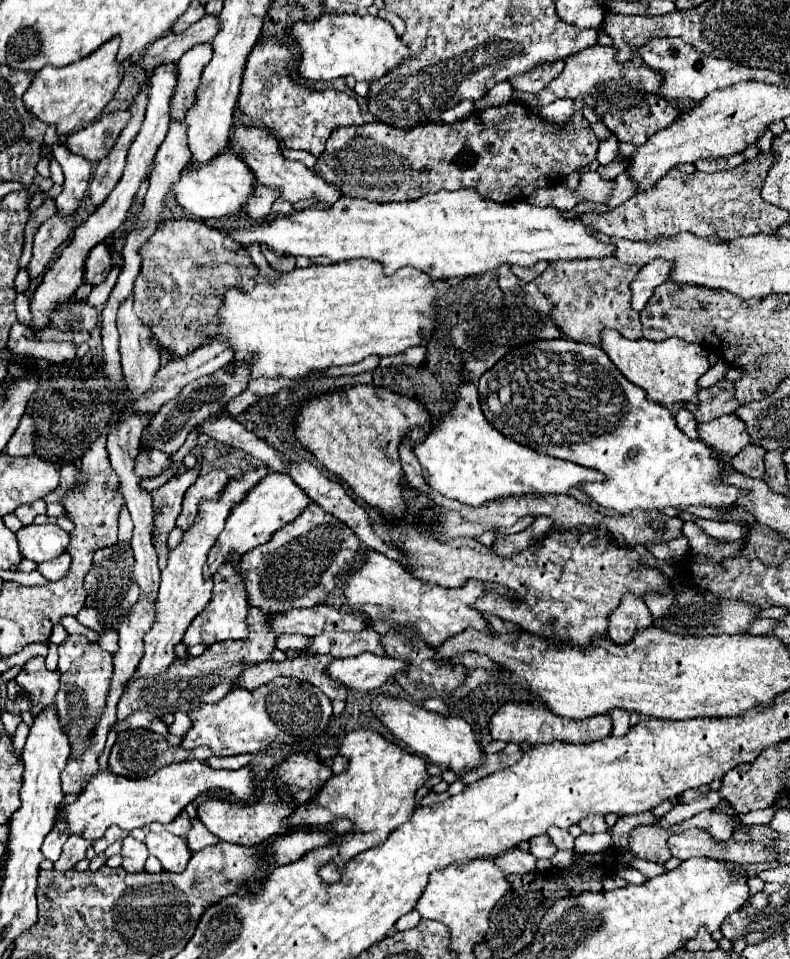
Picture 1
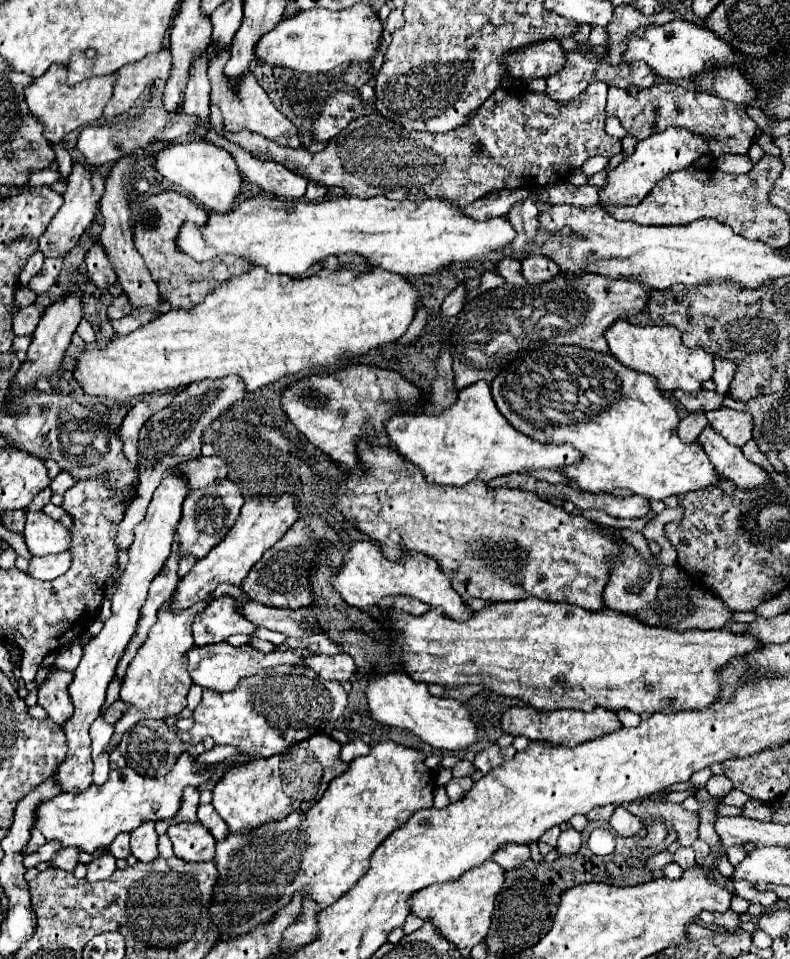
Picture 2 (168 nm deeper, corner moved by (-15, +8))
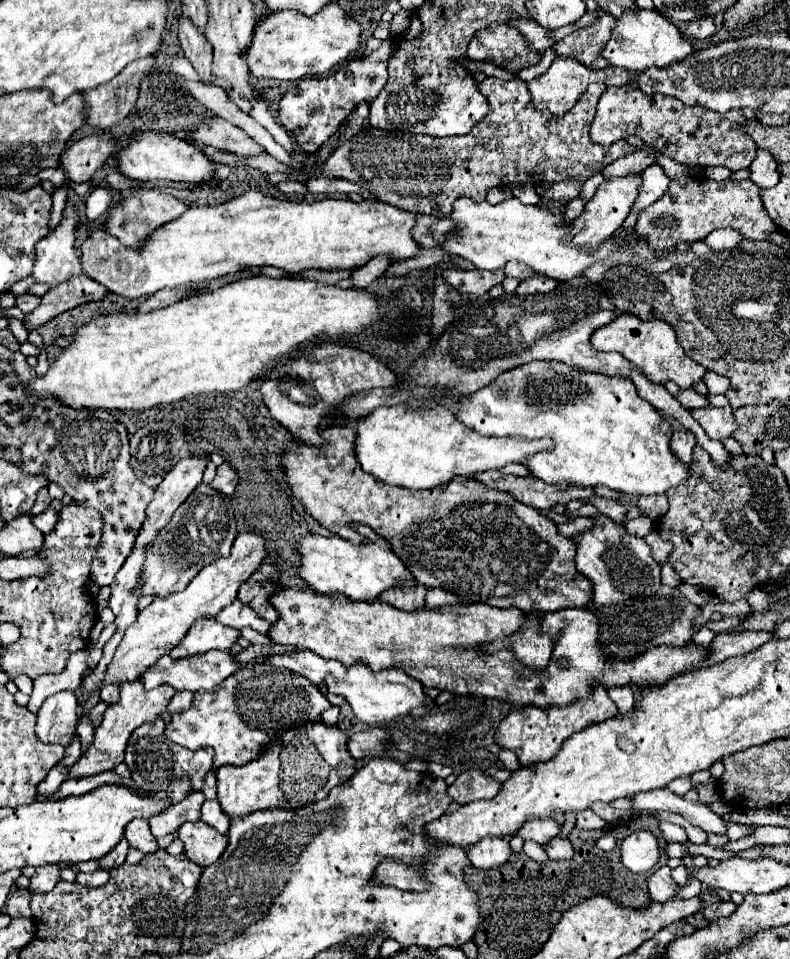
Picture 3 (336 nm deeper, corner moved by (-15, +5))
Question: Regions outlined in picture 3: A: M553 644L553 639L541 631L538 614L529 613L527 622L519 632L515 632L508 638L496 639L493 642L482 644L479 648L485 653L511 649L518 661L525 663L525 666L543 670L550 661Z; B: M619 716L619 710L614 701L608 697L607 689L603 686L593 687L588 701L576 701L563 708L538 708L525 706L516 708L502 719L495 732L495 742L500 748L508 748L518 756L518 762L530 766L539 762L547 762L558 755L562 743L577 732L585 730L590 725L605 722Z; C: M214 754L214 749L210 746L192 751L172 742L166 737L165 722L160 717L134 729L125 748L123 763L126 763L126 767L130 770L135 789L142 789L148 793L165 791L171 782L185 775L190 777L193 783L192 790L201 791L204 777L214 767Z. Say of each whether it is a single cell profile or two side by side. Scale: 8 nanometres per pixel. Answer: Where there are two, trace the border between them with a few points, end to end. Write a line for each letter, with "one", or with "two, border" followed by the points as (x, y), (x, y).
A: one
B: one
C: one

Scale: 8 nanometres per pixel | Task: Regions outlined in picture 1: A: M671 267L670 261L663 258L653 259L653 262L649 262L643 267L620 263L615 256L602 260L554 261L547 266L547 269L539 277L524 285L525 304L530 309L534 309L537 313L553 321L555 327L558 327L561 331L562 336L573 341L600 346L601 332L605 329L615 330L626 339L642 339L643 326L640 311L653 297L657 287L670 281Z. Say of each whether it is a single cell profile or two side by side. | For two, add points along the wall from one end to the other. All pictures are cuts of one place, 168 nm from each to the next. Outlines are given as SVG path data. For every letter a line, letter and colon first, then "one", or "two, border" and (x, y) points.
A: two, border (641, 267), (630, 283), (631, 305), (639, 312)

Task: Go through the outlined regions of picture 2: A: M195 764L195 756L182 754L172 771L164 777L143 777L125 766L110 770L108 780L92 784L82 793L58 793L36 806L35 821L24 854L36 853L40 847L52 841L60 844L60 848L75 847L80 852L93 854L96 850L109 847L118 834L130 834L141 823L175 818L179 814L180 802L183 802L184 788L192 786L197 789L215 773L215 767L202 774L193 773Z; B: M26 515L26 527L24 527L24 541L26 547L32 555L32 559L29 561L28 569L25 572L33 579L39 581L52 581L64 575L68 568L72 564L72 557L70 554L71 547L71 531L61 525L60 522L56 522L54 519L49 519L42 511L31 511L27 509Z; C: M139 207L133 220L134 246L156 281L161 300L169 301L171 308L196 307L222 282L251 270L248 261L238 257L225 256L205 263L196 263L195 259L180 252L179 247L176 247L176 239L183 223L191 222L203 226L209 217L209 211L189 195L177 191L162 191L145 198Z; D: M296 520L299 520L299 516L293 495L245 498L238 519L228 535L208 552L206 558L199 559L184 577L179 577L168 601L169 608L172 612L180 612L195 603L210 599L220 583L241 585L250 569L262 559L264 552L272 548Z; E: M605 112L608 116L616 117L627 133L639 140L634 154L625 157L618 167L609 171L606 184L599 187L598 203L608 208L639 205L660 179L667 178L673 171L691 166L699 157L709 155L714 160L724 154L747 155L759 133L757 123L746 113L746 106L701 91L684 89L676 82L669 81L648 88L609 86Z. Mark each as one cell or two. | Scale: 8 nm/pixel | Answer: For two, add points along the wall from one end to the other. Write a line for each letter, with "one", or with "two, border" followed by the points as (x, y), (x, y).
A: one
B: two, border (68, 550), (43, 556), (34, 556), (32, 558)
C: one
D: one
E: two, border (639, 140), (668, 126), (679, 126), (699, 133), (707, 141), (709, 155)

